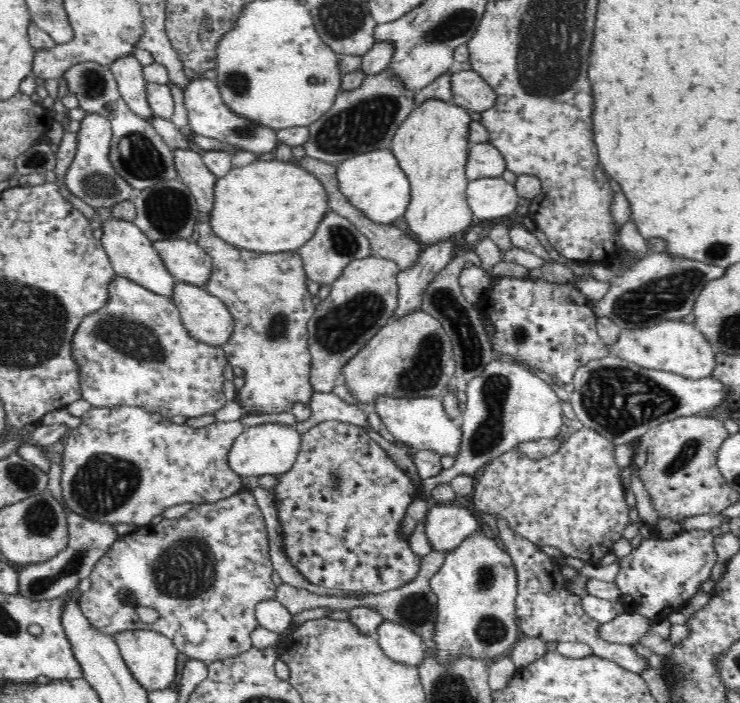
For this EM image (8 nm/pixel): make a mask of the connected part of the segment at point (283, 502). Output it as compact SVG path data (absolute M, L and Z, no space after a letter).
M326 420L326 422L316 424L306 434L302 434L302 446L300 444L300 451L295 458L294 466L288 472L277 475L277 478L278 484L273 488L273 493L277 500L277 515L283 536L284 554L308 582L312 582L316 586L332 588L332 590L336 588L336 590L361 592L368 595L396 590L402 584L406 584L406 582L416 578L415 570L418 569L417 561L419 556L410 549L408 537L400 533L400 524L402 524L402 518L406 516L408 506L412 504L412 500L418 497L418 490L408 475L394 463L392 458L388 457L388 454L380 447L380 444L374 441L366 433L365 429L337 420Z

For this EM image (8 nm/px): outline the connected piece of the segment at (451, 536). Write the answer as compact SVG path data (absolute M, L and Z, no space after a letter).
M440 504L425 518L425 533L435 551L446 553L455 548L468 533L479 532L480 521L471 507Z

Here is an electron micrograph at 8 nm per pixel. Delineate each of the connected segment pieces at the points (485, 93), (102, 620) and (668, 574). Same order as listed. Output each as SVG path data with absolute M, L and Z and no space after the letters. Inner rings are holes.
M457 66L449 74L450 102L469 111L482 112L494 104L495 94L478 73L466 66Z
M242 491L234 496L228 496L224 500L206 501L203 504L198 504L190 509L184 518L180 518L178 522L174 522L172 528L168 528L168 536L160 536L162 540L150 540L150 538L158 538L154 536L158 534L154 530L154 526L148 526L144 528L144 534L142 530L134 532L132 536L124 536L120 540L115 539L110 544L110 548L103 553L95 562L94 568L90 570L92 573L92 586L90 586L90 592L81 596L81 593L77 593L78 601L81 607L81 611L85 613L90 621L94 624L94 627L100 629L101 632L109 633L114 637L116 631L120 629L136 629L146 628L153 629L156 632L162 633L168 638L175 646L175 648L182 654L190 657L190 659L200 660L204 663L226 660L227 657L235 657L242 652L251 648L252 642L250 634L259 627L258 619L256 619L256 604L264 600L274 600L276 598L276 584L272 581L272 571L274 571L273 564L269 555L269 544L267 537L267 528L263 517L263 512L258 506L256 497L250 491ZM138 606L144 606L144 608L154 608L158 612L159 617L157 621L150 625L150 623L144 623L140 617L136 608Z
M708 530L682 532L674 540L648 540L642 542L628 558L620 562L616 586L622 592L620 602L629 612L637 612L646 618L658 620L675 610L680 610L704 584L712 578L712 568L718 562L714 548L714 535Z

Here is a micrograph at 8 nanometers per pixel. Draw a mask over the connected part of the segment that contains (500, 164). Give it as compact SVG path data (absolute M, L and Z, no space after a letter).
M469 142L466 158L464 172L468 182L480 177L502 177L507 170L502 155L494 146L490 146L490 142L482 142L482 144Z

